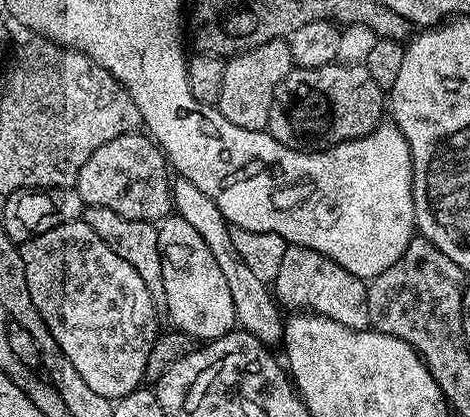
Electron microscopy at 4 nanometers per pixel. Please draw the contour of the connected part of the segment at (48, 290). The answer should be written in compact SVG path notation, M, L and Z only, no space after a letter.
M68 222L52 228L35 238L21 243L24 260L24 276L28 276L28 292L32 292L32 300L40 316L44 316L44 324L48 324L48 332L56 336L56 344L72 360L76 372L88 383L92 392L111 400L128 396L128 392L139 389L146 378L148 352L152 352L154 340L160 333L159 315L152 308L152 296L148 296L148 288L144 288L144 280L140 280L136 268L128 264L88 224Z

